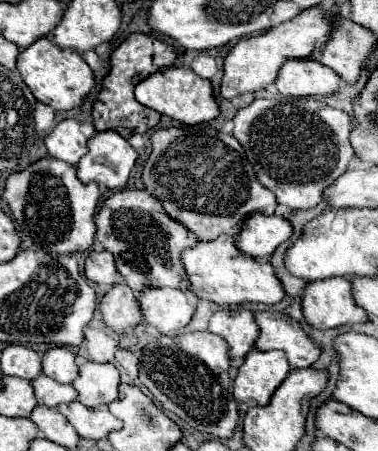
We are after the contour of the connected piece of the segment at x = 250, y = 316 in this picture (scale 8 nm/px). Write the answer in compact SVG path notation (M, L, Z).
M244 307L216 311L208 321L208 329L210 333L220 335L228 341L232 359L244 357L258 339L258 325L254 321L254 313Z

